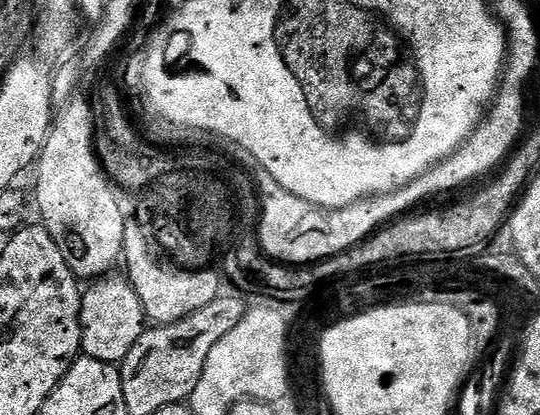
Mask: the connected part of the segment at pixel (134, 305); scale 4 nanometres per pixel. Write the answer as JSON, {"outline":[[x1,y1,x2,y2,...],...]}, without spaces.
{"outline":[[106,275,84,290,81,298,81,353,100,361,120,363,145,334,147,318,139,295,124,276]]}

